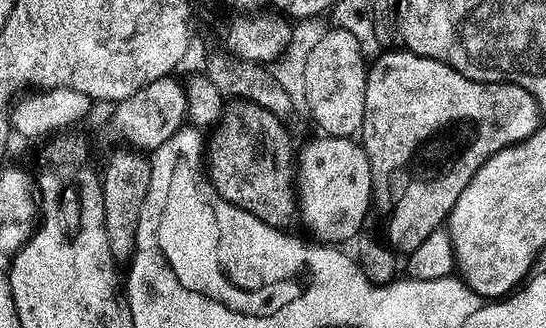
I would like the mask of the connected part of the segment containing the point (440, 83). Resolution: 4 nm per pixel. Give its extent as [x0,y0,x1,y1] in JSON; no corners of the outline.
[360,48,498,190]

